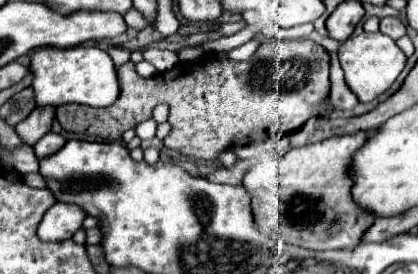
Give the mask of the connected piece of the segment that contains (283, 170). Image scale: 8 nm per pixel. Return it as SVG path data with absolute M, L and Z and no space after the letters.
M354 133L310 143L290 149L284 157L256 163L242 179L242 187L250 195L256 229L274 239L312 251L352 249L360 243L364 229L376 217L356 209L350 197L350 181L346 177L348 161L364 143L368 133Z

